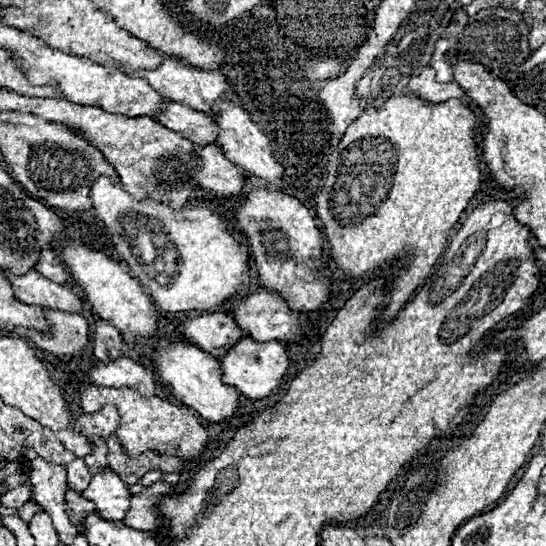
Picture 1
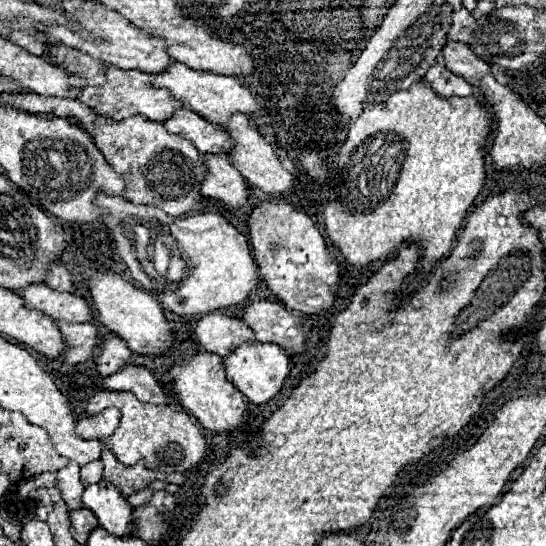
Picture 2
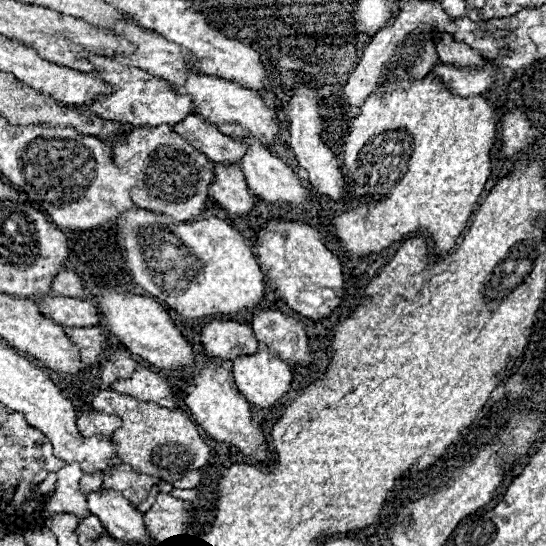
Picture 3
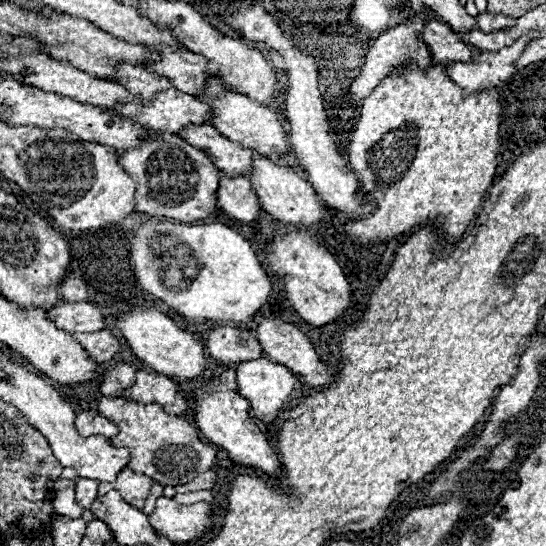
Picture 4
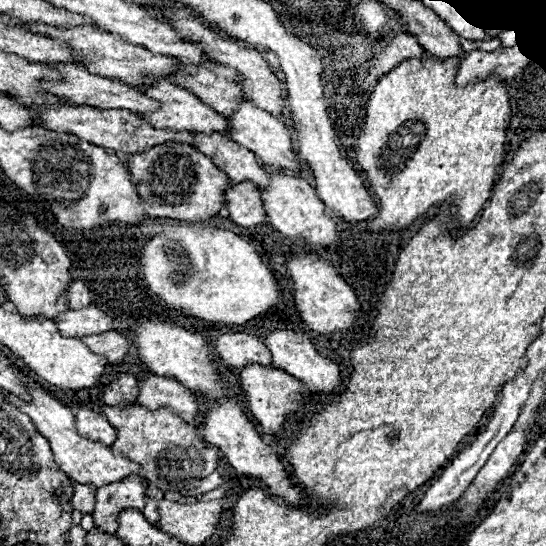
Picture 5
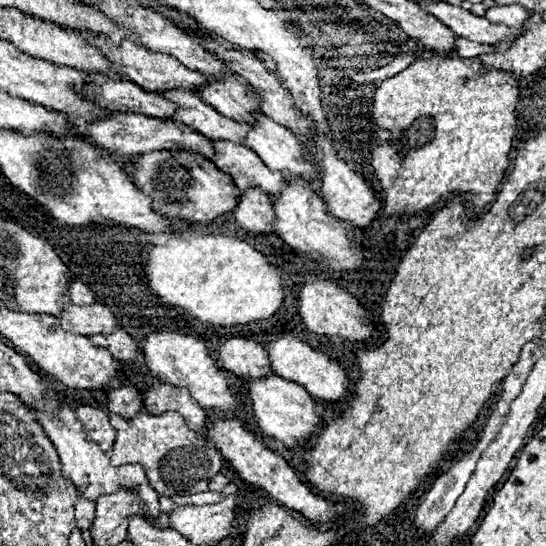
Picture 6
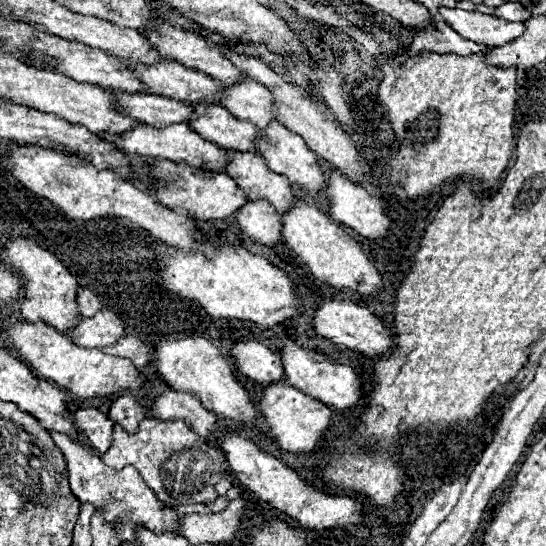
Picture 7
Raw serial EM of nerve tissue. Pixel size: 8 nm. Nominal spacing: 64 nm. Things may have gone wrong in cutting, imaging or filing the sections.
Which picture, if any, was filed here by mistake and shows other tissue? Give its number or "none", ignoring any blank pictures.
none

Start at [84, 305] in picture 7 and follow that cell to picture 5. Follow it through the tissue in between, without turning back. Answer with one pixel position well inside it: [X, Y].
[79, 296]

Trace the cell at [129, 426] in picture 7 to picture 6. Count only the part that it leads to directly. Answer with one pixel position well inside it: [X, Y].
[123, 401]

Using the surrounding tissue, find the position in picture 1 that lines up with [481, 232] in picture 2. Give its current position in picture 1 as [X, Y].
[480, 230]

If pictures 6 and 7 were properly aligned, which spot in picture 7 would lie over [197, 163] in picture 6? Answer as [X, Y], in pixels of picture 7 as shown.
[195, 163]

